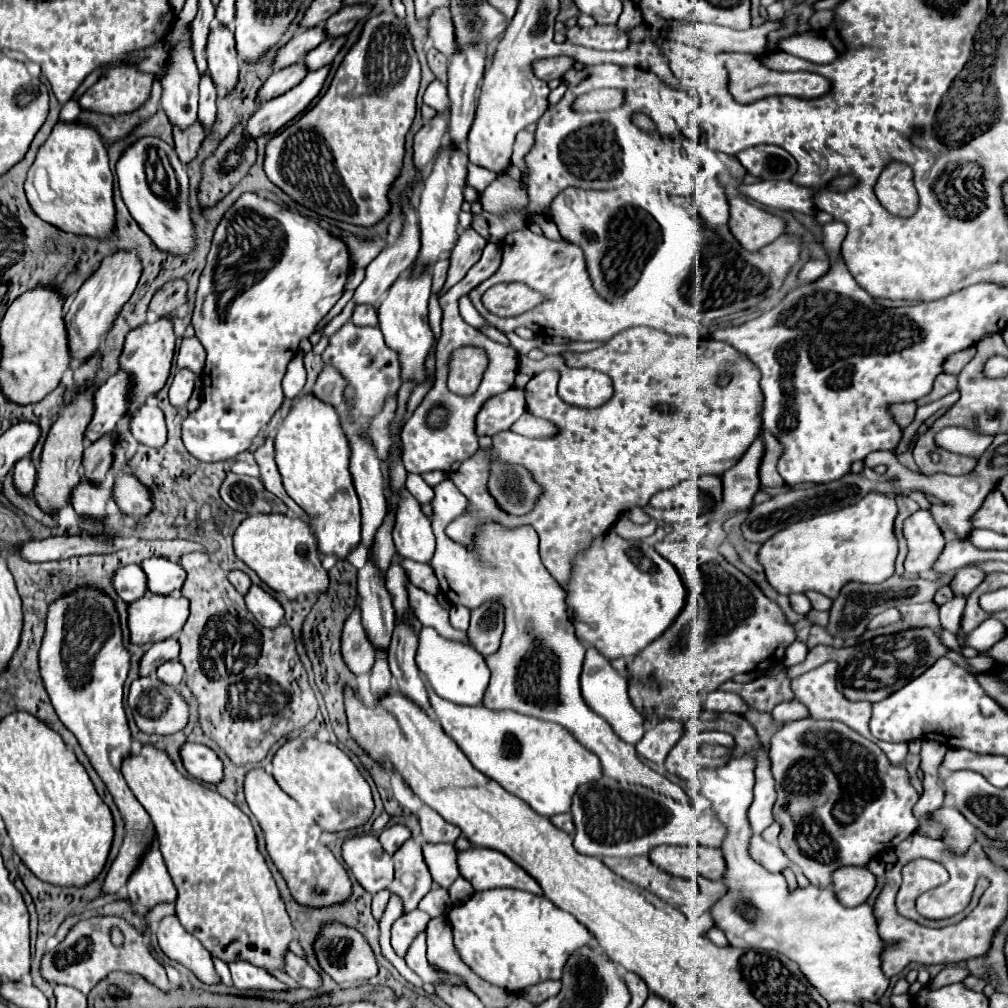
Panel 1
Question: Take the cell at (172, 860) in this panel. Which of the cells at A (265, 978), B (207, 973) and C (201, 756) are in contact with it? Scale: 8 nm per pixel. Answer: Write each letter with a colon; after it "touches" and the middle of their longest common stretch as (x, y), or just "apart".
A: touches (250, 963)
B: touches (192, 934)
C: touches (198, 780)

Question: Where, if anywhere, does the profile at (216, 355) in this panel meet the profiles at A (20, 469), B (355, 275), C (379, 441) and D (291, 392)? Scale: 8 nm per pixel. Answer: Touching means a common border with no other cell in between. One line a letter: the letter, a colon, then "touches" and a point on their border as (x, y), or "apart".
A: apart
B: touches (346, 279)
C: apart
D: touches (284, 374)

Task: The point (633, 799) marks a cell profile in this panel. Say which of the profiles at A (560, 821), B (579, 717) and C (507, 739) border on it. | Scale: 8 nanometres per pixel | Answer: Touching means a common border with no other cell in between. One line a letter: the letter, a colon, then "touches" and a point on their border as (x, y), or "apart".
A: touches (573, 823)
B: touches (639, 784)
C: touches (579, 787)

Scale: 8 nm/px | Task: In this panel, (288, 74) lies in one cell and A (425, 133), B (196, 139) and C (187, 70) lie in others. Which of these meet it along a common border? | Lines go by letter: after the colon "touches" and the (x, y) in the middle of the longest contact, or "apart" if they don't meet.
A: apart
B: apart
C: apart

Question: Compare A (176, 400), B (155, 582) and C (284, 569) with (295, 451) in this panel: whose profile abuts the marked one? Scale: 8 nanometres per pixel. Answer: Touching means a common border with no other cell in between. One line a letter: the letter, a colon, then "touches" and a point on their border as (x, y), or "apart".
A: apart
B: apart
C: touches (317, 544)

